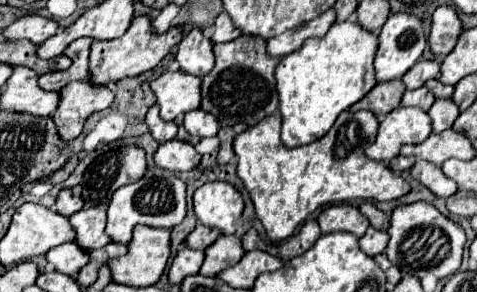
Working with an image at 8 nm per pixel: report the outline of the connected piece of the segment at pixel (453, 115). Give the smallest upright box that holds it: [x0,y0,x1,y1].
[429,99,459,133]

